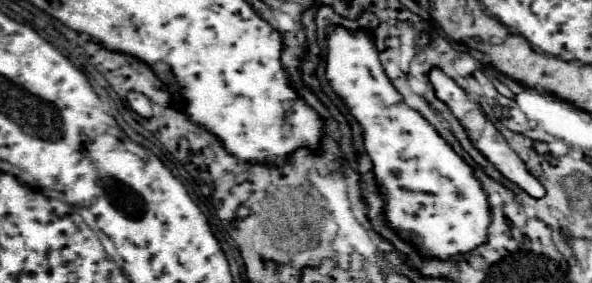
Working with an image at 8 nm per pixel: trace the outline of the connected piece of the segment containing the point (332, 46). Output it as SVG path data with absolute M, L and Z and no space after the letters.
M335 28L327 38L327 48L327 80L365 128L365 148L373 160L379 188L387 196L385 214L391 228L395 228L401 236L411 238L425 256L449 258L483 244L487 240L487 226L491 222L485 190L473 176L473 170L453 152L453 148L435 132L435 128L403 102L401 94L393 88L383 72L373 46L373 36L363 30L353 34L345 28Z

